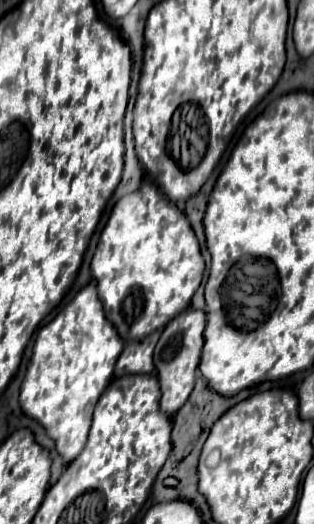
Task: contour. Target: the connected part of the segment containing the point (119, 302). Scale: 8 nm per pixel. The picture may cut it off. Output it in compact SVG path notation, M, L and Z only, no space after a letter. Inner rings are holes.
M146 182L136 192L122 196L114 204L112 214L100 234L90 268L98 282L98 298L104 306L106 318L116 326L120 336L138 340L158 328L164 328L170 318L190 306L190 300L202 282L204 258L186 214L176 204L168 202L158 186Z

